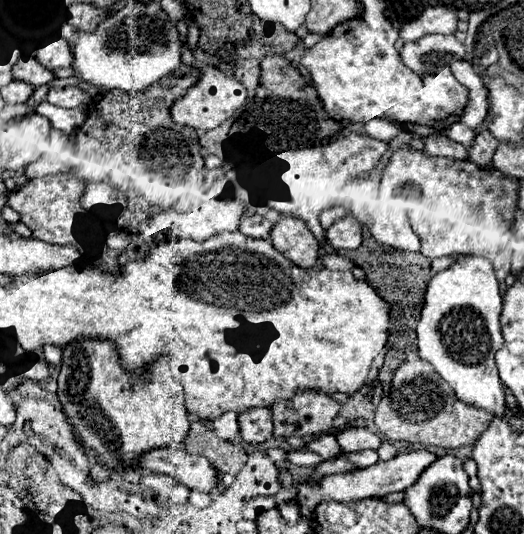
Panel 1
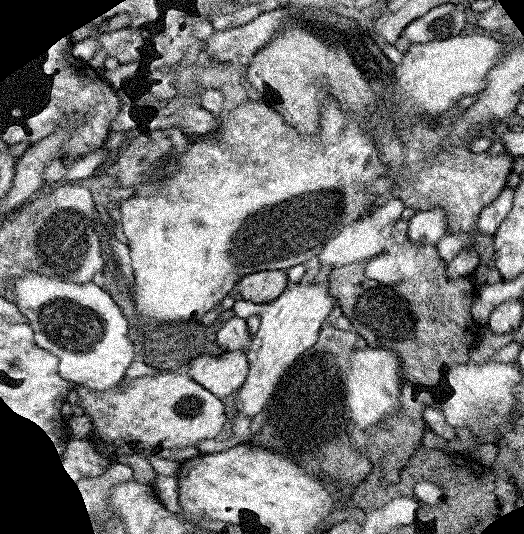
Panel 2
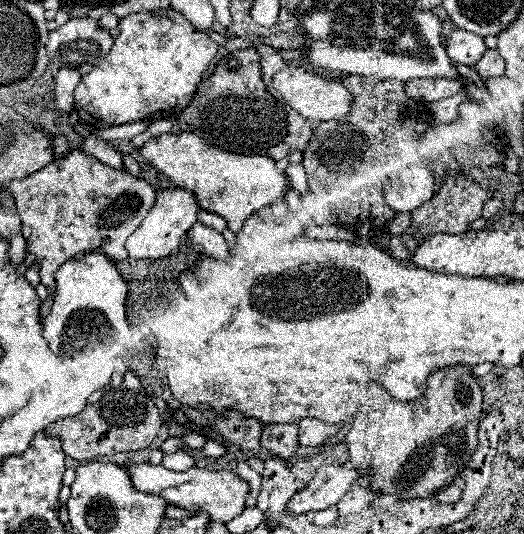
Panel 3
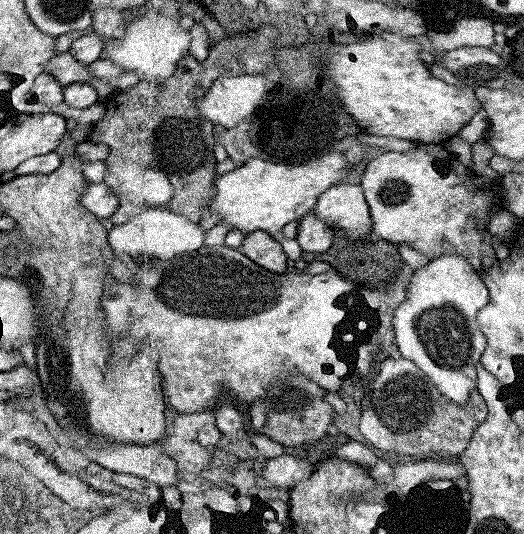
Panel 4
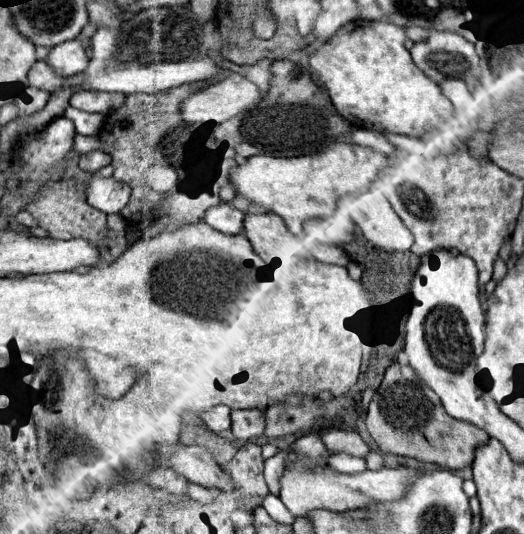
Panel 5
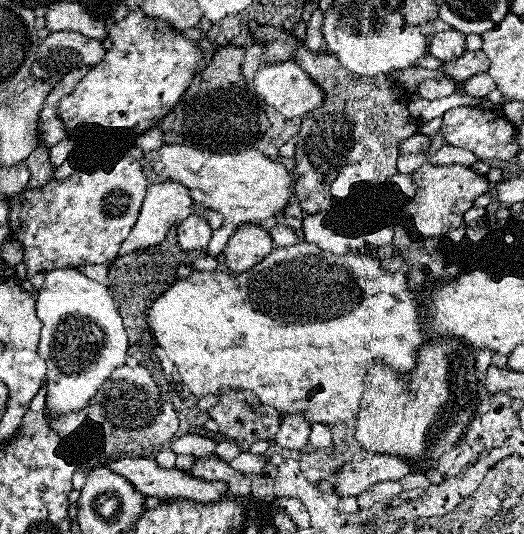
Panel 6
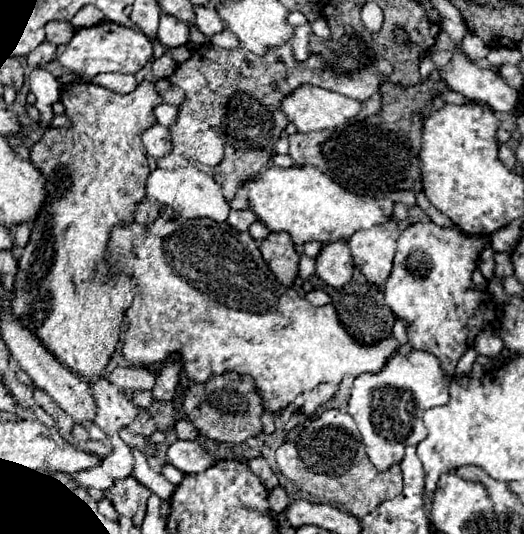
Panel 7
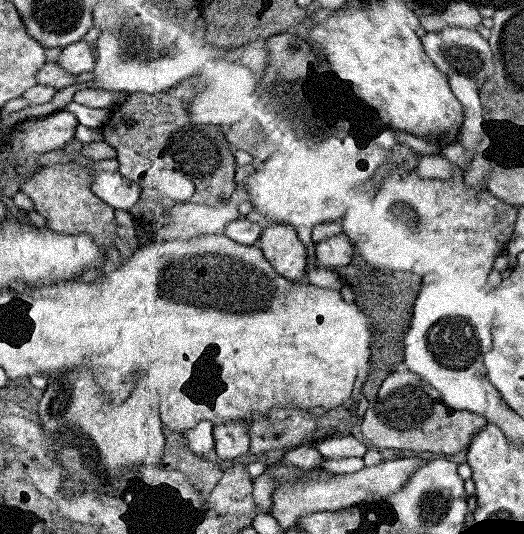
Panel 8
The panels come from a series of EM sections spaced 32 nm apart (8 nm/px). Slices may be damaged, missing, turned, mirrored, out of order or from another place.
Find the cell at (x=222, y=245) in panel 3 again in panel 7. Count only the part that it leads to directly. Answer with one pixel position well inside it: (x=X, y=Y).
(x=334, y=263)

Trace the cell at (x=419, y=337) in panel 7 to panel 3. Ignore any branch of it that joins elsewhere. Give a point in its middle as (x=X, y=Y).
(x=72, y=205)

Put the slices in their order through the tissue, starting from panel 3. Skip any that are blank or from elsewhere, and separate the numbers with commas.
3, 5, 8, 1, 6, 2, 4, 7

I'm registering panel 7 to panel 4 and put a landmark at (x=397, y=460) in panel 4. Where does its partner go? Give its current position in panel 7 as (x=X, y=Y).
(x=296, y=492)

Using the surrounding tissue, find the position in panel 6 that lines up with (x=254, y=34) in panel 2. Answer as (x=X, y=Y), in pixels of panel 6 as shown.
(x=384, y=467)

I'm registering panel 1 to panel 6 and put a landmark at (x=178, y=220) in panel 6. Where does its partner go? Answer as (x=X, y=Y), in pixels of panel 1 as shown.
(x=362, y=217)

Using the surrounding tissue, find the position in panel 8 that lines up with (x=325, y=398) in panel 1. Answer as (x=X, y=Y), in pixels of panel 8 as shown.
(x=305, y=411)

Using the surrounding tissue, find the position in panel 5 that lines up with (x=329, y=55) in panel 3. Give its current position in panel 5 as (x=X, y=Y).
(x=202, y=69)

